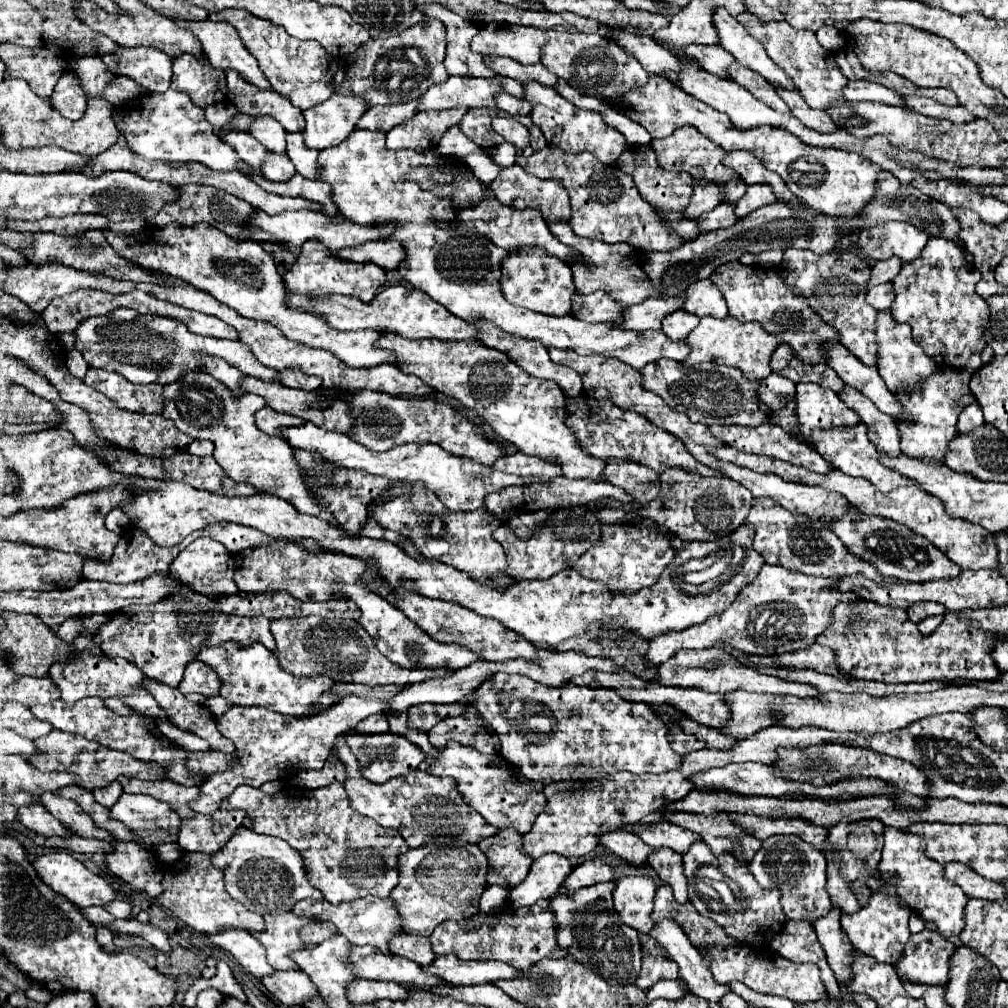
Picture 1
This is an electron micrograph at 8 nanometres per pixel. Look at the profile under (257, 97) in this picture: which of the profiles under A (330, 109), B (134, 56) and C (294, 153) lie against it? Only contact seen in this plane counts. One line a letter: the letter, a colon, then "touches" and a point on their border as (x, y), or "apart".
A: touches (304, 120)
B: apart
C: touches (294, 131)

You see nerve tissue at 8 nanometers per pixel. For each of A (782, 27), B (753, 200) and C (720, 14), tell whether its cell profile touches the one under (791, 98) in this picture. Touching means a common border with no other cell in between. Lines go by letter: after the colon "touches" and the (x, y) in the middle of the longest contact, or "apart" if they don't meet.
A: touches (808, 104)
B: apart
C: touches (783, 86)

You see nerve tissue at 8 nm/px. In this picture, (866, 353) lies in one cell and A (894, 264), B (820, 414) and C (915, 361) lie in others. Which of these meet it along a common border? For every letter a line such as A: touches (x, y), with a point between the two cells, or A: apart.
A: touches (869, 276)
B: apart
C: touches (876, 338)

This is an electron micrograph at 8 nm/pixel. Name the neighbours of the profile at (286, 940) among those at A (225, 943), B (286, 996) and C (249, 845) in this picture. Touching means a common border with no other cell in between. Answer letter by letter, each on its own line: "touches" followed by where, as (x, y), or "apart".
A: touches (263, 950)
B: touches (286, 970)
C: touches (277, 914)

